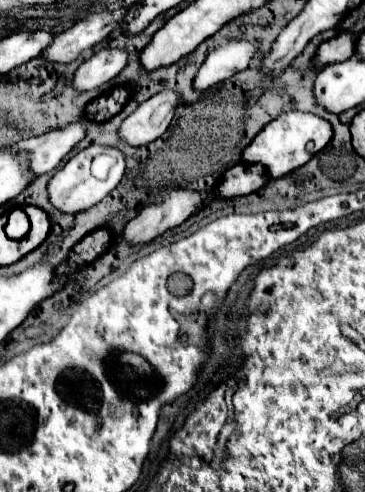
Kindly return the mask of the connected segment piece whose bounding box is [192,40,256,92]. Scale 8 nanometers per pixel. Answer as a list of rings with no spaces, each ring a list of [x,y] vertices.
[[[230,40],[228,44],[222,44],[206,56],[204,64],[194,76],[192,86],[196,92],[206,92],[208,88],[218,86],[226,78],[232,78],[236,72],[246,70],[254,52],[256,48],[246,40]]]

